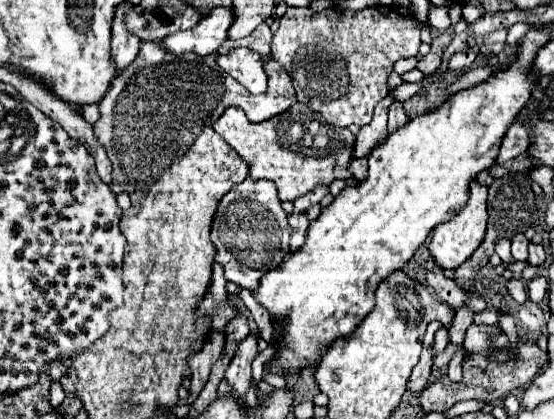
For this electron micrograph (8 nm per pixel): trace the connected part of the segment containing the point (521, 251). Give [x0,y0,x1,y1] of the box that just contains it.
[511,234,529,262]

